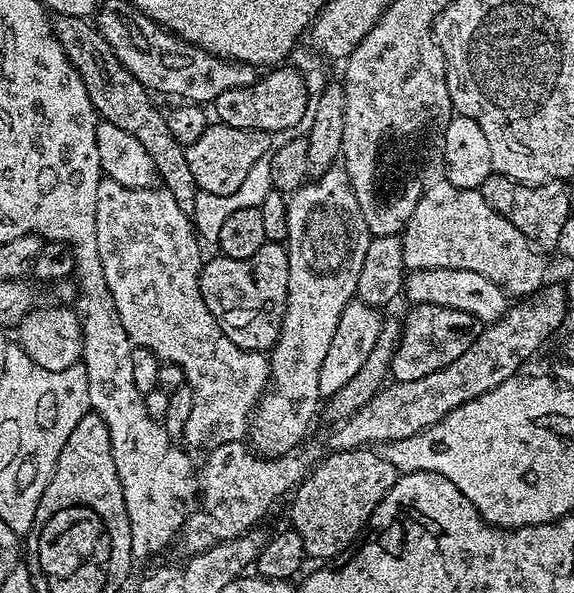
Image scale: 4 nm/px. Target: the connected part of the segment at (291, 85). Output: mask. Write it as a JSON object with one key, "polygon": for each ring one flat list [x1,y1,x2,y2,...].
{"polygon":[[277,66,266,74,258,75,255,82,242,88,223,90,219,98,215,98,211,105,212,111,217,111,216,119,227,126,236,128,250,128,260,132,273,133,294,127,303,118,307,110,308,92,305,77,293,68]]}

